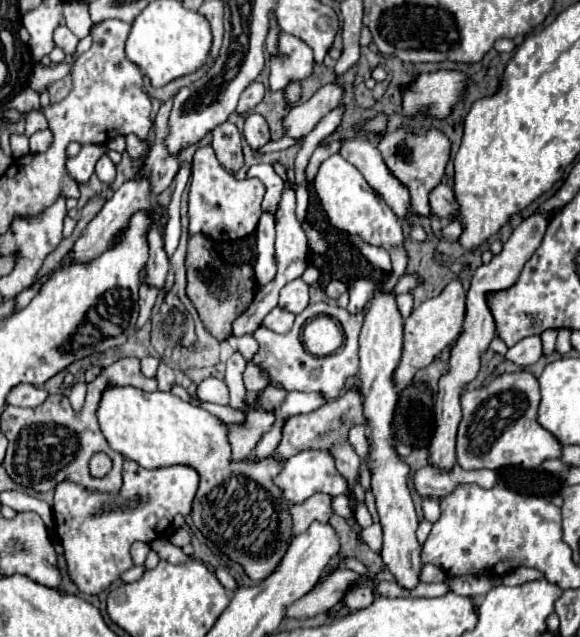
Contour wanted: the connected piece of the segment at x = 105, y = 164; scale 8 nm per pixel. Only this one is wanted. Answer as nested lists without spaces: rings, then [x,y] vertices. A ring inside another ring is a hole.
[[[101,155],[101,159],[95,165],[95,173],[105,183],[111,183],[115,179],[115,163],[109,159],[109,155]]]

